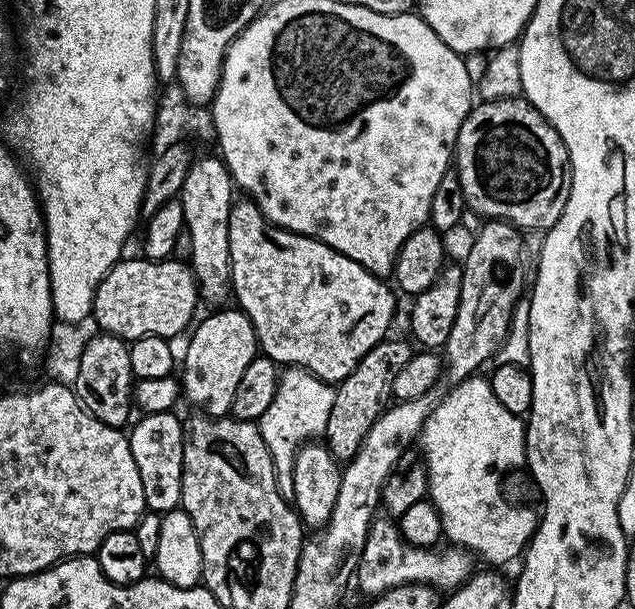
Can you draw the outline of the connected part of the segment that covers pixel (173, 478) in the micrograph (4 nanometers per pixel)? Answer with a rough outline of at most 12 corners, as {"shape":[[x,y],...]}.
{"shape":[[140,416],[128,432],[147,509],[183,500],[183,424]]}

